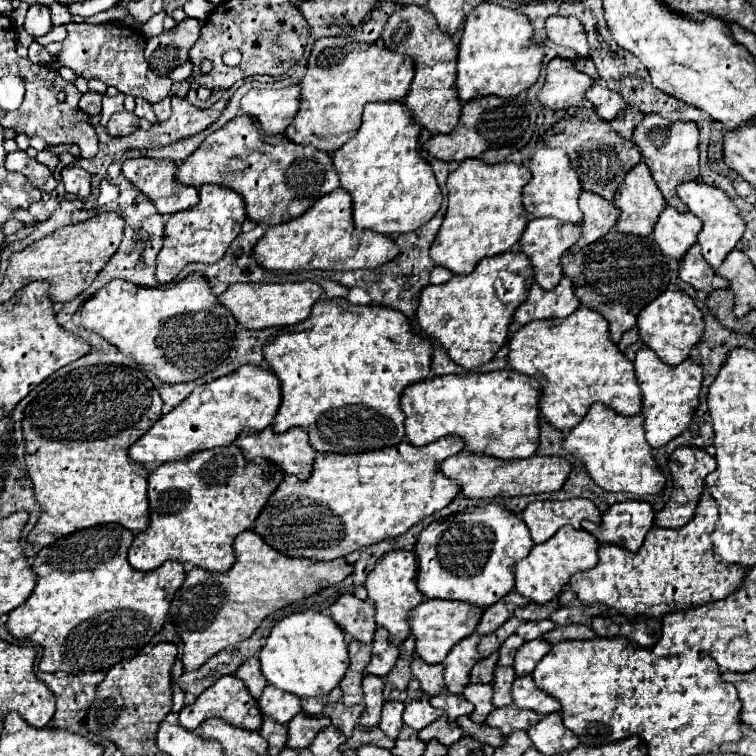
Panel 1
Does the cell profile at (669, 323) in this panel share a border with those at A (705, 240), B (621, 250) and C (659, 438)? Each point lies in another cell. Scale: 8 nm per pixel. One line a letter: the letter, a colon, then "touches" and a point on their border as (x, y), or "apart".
A: apart
B: touches (649, 303)
C: touches (662, 359)

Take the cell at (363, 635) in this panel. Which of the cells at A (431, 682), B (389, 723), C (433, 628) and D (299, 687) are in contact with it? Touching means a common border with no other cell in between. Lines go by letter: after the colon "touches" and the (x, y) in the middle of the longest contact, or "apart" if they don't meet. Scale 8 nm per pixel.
A: apart
B: apart
C: apart
D: touches (337, 625)

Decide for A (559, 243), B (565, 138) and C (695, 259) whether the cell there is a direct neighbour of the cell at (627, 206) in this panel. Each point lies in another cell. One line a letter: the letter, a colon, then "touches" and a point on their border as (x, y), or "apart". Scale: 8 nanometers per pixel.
A: apart
B: touches (624, 177)
C: apart

